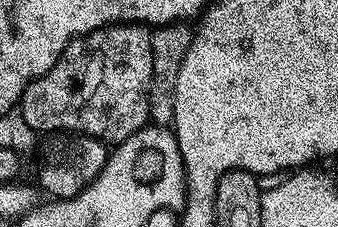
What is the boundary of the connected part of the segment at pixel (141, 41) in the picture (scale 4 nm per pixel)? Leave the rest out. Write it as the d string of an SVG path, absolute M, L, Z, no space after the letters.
M117 23L72 39L53 69L24 89L17 111L36 133L78 133L118 145L148 126L152 77L151 31L138 23Z

